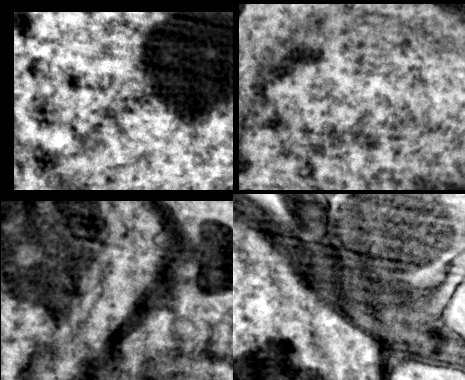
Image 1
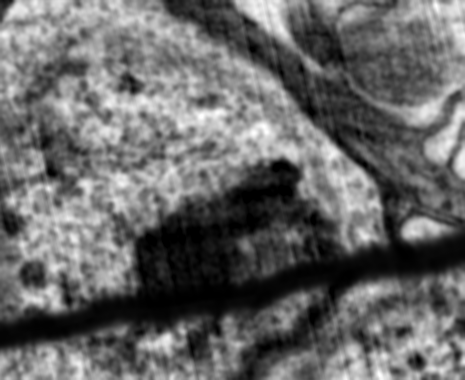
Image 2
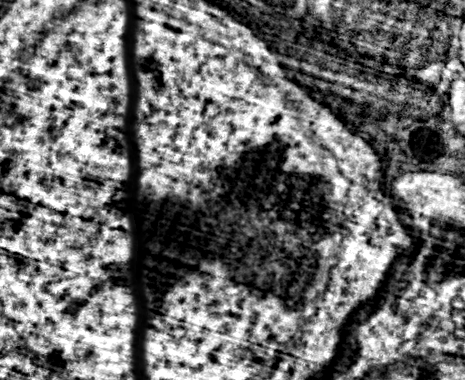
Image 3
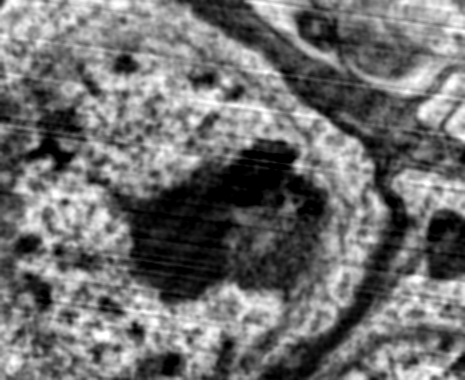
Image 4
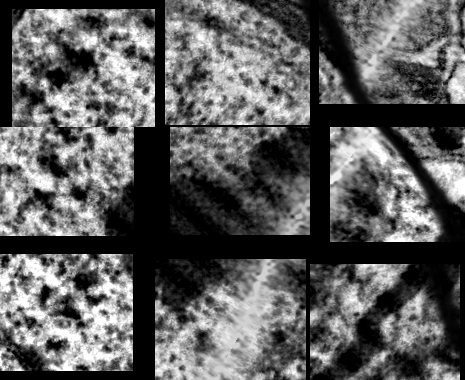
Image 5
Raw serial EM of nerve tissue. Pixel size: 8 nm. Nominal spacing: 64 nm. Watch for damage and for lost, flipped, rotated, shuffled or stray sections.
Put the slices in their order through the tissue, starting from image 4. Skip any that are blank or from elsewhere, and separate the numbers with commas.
4, 2, 1, 5, 3

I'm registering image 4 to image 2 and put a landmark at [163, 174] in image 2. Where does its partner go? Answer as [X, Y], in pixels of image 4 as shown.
[159, 151]

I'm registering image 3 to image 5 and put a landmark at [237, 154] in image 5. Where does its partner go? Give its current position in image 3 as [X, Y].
[199, 170]

